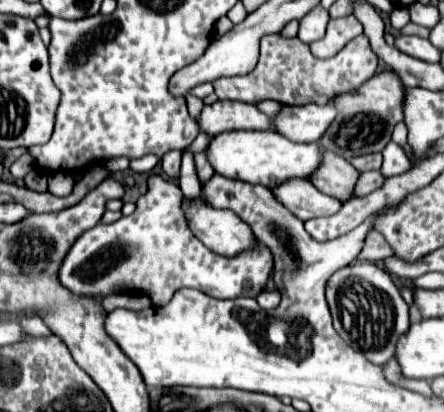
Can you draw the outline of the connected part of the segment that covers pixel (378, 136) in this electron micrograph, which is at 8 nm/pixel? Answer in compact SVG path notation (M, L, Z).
M381 71L373 75L373 79L365 81L355 95L341 93L333 99L337 105L337 117L333 125L327 129L325 137L321 137L321 145L325 151L341 153L345 159L353 159L357 155L381 151L389 139L395 123L403 121L403 101L405 101L405 85L395 71Z

